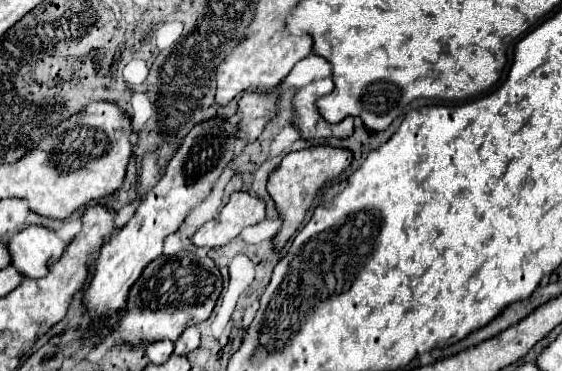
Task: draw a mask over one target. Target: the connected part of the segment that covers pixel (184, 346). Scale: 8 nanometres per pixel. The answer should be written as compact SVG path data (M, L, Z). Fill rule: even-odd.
M189 326L189 330L185 330L175 342L175 354L189 354L197 348L199 348L199 328Z

